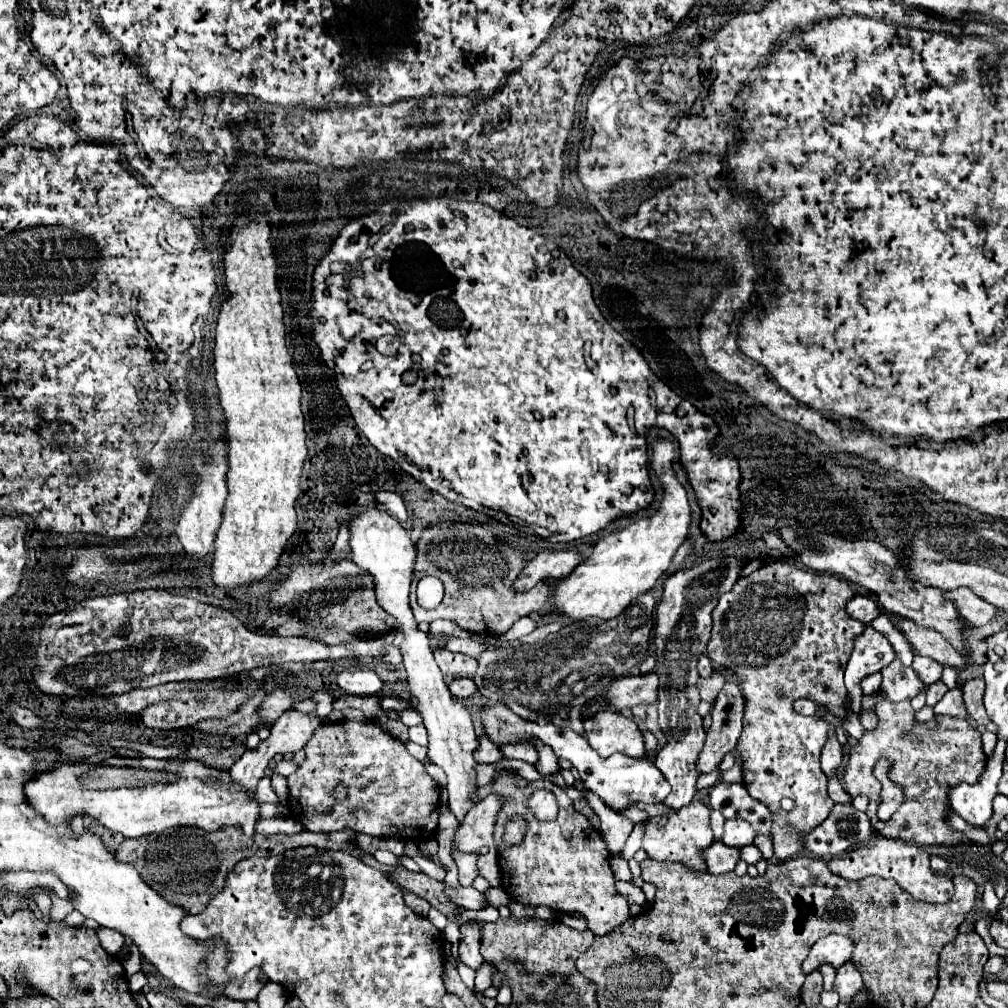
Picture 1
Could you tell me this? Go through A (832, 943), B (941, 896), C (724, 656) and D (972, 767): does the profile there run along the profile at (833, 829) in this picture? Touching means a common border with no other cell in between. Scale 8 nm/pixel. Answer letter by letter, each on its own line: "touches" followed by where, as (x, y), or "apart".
A: apart
B: touches (854, 848)
C: touches (812, 828)
D: touches (871, 822)

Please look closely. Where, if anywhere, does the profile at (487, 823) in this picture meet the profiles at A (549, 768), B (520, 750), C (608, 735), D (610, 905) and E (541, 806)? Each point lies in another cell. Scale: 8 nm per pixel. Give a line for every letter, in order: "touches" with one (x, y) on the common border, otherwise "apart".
A: apart
B: apart
C: apart
D: touches (496, 818)
E: apart

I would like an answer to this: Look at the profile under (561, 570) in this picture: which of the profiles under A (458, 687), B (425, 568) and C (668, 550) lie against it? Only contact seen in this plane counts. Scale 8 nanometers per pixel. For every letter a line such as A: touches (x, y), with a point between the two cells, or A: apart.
A: apart
B: touches (532, 586)
C: touches (568, 574)

